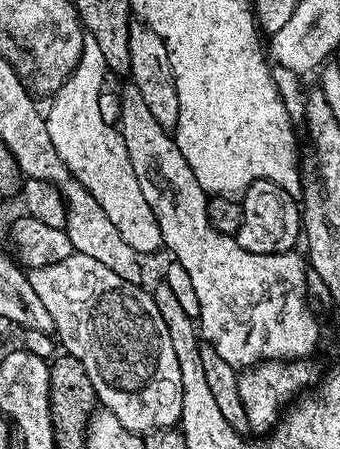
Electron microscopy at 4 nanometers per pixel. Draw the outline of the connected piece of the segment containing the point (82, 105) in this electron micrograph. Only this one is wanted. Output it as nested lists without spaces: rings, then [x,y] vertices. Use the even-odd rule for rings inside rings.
[[[83,33],[82,51],[71,75],[52,94],[49,113],[44,114],[47,135],[51,135],[51,147],[63,159],[73,178],[83,186],[107,211],[107,219],[115,223],[115,231],[127,239],[138,255],[153,253],[162,248],[159,223],[153,218],[151,207],[139,191],[135,171],[131,171],[131,159],[127,159],[125,144],[120,132],[103,123],[99,115],[99,97],[107,78],[103,51],[90,33]]]

